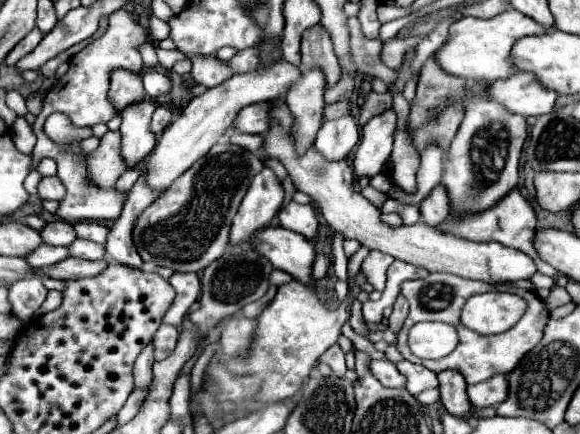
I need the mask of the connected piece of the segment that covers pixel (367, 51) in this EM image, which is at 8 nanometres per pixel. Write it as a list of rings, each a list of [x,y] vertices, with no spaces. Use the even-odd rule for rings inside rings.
[[[355,17],[349,19],[349,29],[351,29],[351,51],[355,57],[355,65],[361,73],[367,75],[377,75],[387,83],[387,89],[393,89],[393,83],[397,79],[397,69],[389,69],[381,61],[381,47],[383,43],[379,39],[367,39],[361,33],[361,25]]]

